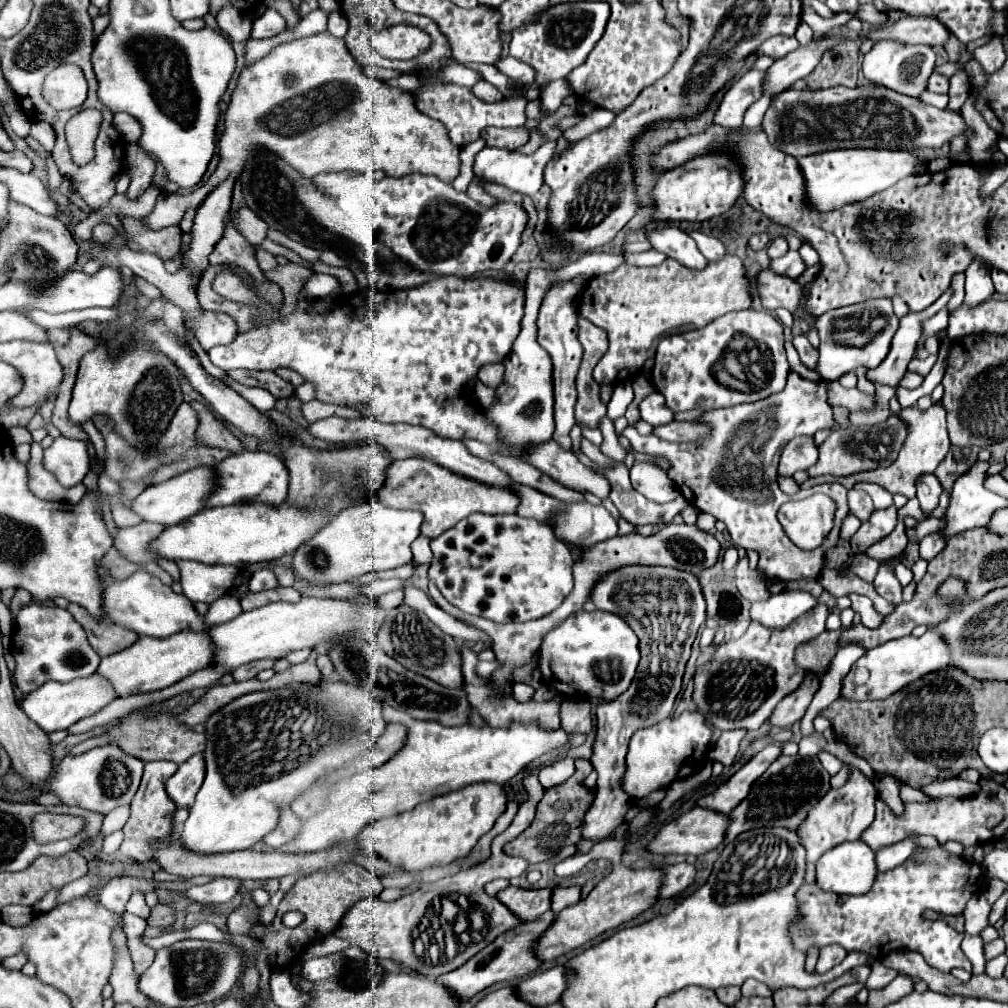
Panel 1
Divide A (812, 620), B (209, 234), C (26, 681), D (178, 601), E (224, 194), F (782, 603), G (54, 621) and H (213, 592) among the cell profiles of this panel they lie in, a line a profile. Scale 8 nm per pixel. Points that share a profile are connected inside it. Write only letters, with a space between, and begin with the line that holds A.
A
B E
C G
D
F
H

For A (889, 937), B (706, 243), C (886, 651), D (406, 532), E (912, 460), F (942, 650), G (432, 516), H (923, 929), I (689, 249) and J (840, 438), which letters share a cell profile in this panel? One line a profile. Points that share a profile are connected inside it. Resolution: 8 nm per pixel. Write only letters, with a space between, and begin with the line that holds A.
A H
B
C F
D
E
G
I
J

